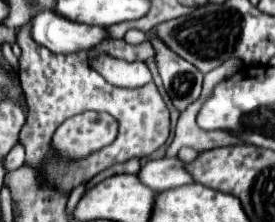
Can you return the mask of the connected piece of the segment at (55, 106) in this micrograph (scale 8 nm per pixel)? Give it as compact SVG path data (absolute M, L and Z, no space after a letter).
M24 25L16 33L16 43L22 49L22 55L18 59L18 75L20 75L22 89L24 89L26 101L28 101L28 117L26 117L26 123L20 133L20 141L26 147L26 161L38 165L46 157L46 153L50 149L50 139L52 139L56 127L62 125L62 121L66 121L68 117L74 117L84 111L106 111L120 123L116 141L112 145L92 153L88 159L82 159L76 163L64 163L64 161L54 159L54 161L46 163L44 173L48 173L50 185L58 187L64 193L70 193L76 185L92 179L96 173L104 171L106 167L128 161L132 157L146 157L166 143L168 133L170 133L170 119L168 119L166 103L164 103L162 95L158 93L156 85L150 81L148 85L138 87L138 89L122 89L122 87L118 89L114 85L106 85L106 79L96 69L90 67L90 61L102 53L128 62L154 58L156 51L150 45L150 41L146 41L142 45L128 45L126 41L110 39L102 47L95 47L88 53L56 55L56 53L48 51L46 47L42 47L40 43L36 43L32 39L30 27Z

